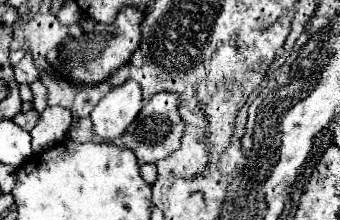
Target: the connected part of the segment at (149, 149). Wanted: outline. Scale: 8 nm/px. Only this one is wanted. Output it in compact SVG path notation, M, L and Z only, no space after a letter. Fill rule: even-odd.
M162 92L162 94L154 94L152 100L144 104L140 116L136 116L136 120L124 130L124 136L118 136L116 140L112 140L112 144L130 148L140 164L158 162L168 158L180 146L182 130L184 130L184 122L178 116L178 96L170 92Z

